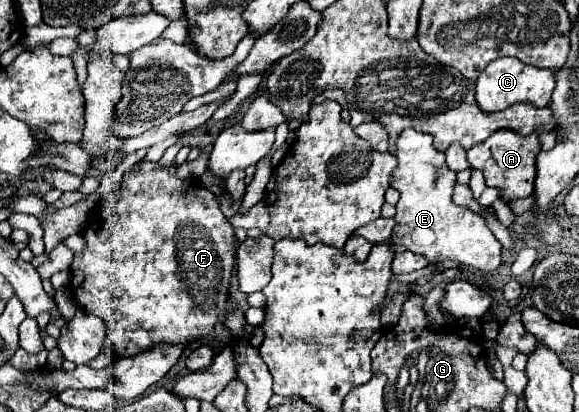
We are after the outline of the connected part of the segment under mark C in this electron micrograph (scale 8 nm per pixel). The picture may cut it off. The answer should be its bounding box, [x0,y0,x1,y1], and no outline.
[476,58,554,114]

